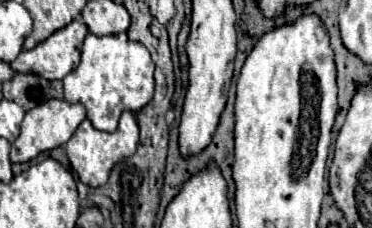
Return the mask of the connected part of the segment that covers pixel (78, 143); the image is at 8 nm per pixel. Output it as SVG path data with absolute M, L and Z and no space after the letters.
M125 111L119 119L117 131L113 131L113 133L95 131L95 127L91 127L91 123L85 119L79 125L79 129L75 131L75 135L67 141L65 151L67 151L69 163L71 163L73 171L79 175L79 179L89 187L101 187L103 183L107 183L113 165L135 153L137 141L139 141L139 127L137 127L135 115L131 111Z

